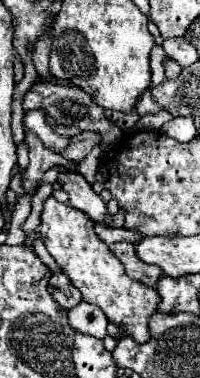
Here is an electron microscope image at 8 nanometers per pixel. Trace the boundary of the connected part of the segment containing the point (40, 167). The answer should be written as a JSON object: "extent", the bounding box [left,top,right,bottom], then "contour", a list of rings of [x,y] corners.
{"extent":[22,132,64,194],"contour":[[[26,132],[26,138],[24,138],[26,146],[28,146],[28,154],[30,154],[30,164],[28,164],[28,170],[26,170],[26,176],[24,176],[24,182],[22,182],[22,188],[32,194],[34,186],[42,180],[44,172],[50,170],[52,166],[56,164],[64,164],[62,156],[58,156],[56,152],[50,152],[36,134],[32,132]]]}

